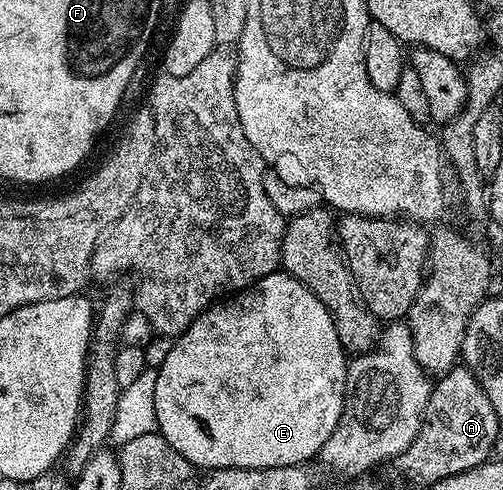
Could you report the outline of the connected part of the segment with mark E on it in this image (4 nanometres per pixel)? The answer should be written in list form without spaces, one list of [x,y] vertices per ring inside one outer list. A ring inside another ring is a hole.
[[[277,269],[273,273],[269,273],[265,277],[261,277],[256,283],[252,283],[250,287],[232,294],[230,297],[224,298],[222,301],[216,301],[211,304],[207,310],[202,311],[194,321],[192,321],[187,330],[174,340],[175,343],[167,351],[167,356],[163,359],[163,367],[161,366],[161,434],[165,442],[173,445],[173,449],[177,449],[177,453],[181,457],[185,457],[191,462],[192,468],[207,467],[206,469],[218,469],[221,467],[248,467],[249,469],[261,469],[262,467],[284,467],[285,465],[310,464],[310,459],[314,460],[318,456],[319,451],[325,445],[325,441],[329,441],[329,433],[333,433],[333,429],[337,429],[337,421],[341,421],[341,409],[345,401],[345,389],[347,388],[347,365],[349,362],[348,352],[343,350],[341,345],[341,337],[337,337],[337,325],[333,325],[333,317],[329,313],[329,309],[325,309],[325,305],[321,305],[321,301],[317,301],[317,297],[305,285],[301,285],[301,281],[297,281],[293,276],[287,274],[282,269]]]

